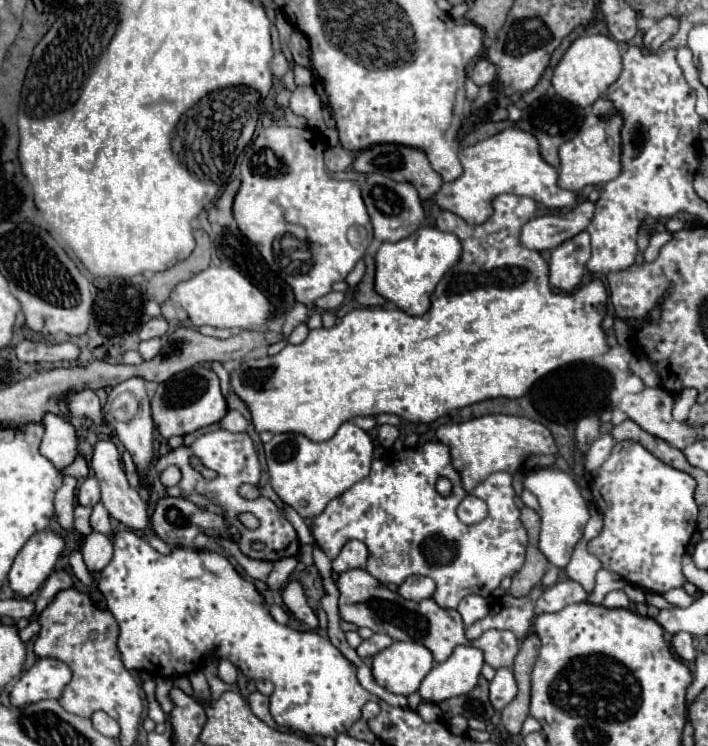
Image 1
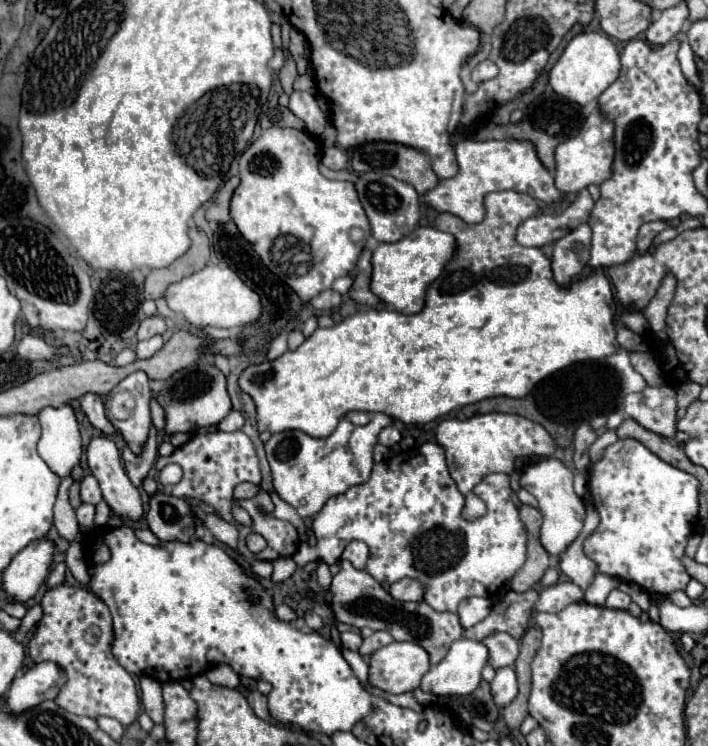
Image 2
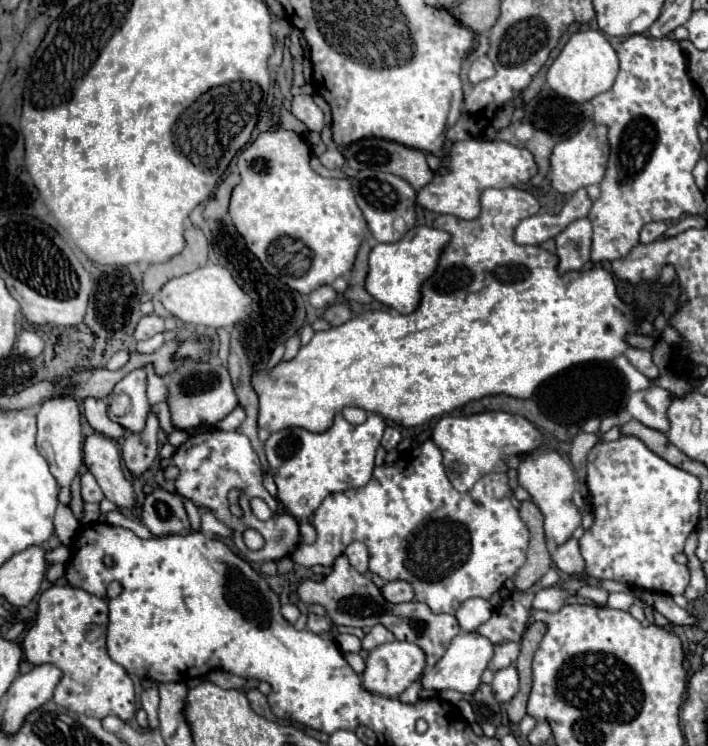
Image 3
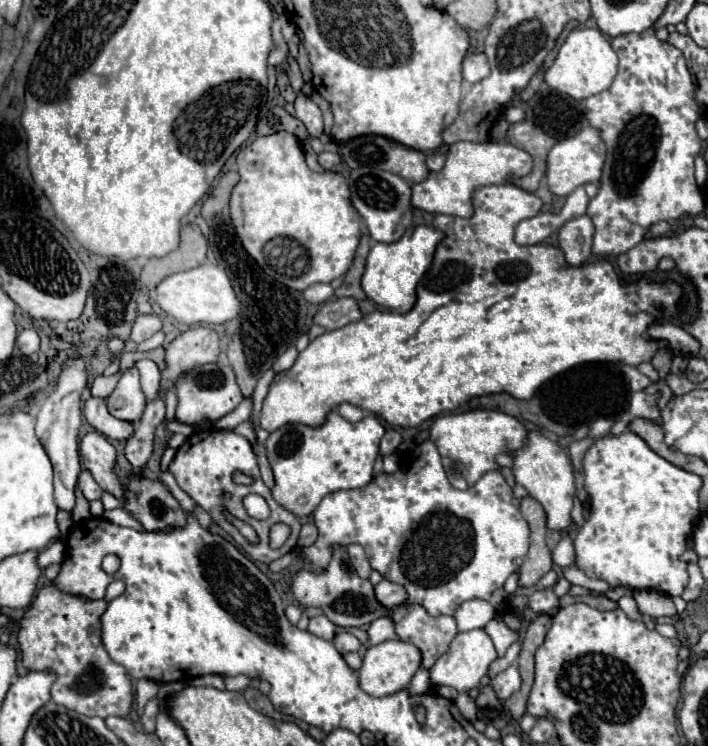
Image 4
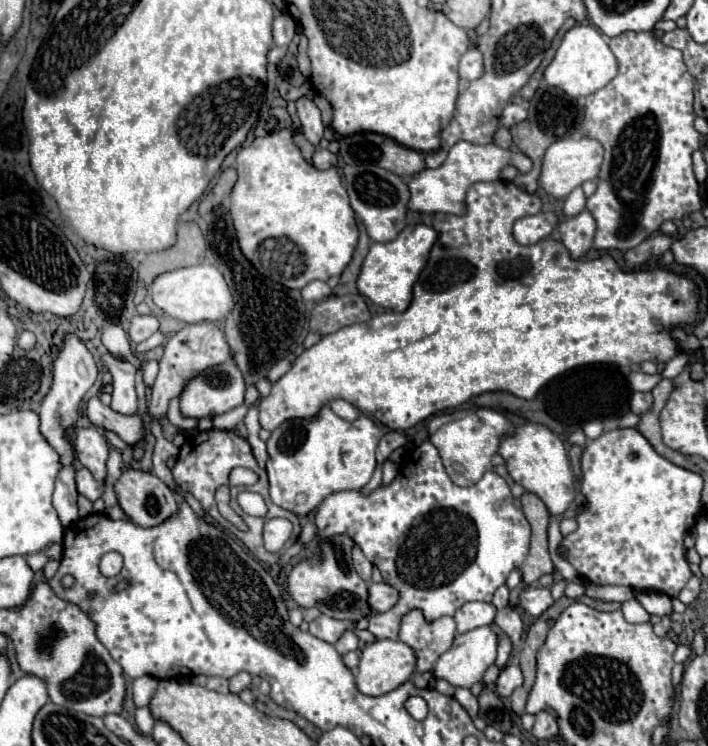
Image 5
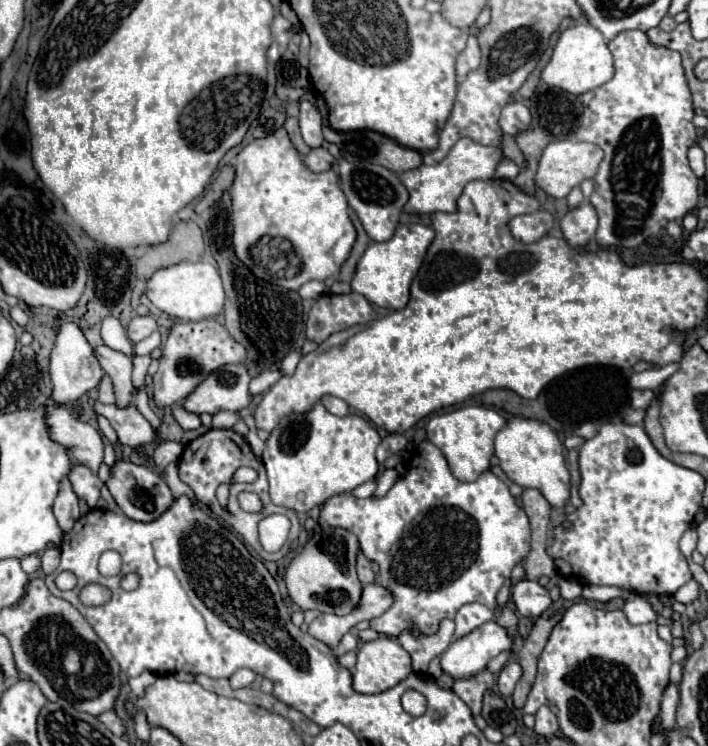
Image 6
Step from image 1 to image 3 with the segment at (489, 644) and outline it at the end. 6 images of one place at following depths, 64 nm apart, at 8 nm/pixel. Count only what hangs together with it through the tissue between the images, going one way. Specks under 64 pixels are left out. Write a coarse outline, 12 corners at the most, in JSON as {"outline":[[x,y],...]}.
{"outline":[[520,644],[494,646],[496,654],[488,666],[492,672],[512,666]]}

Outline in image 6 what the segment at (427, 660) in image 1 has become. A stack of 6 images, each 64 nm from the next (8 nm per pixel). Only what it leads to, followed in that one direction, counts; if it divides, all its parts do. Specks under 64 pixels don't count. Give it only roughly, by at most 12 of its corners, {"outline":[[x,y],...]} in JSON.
{"outline":[[382,636],[358,648],[352,686],[378,694],[410,672],[410,654]]}

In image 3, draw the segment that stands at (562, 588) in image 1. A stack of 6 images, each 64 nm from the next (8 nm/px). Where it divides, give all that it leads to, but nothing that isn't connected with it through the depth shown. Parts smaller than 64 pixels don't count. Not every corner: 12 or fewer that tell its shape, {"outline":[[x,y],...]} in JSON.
{"outline":[[560,586],[542,588],[534,594],[532,608],[558,612],[566,592]]}

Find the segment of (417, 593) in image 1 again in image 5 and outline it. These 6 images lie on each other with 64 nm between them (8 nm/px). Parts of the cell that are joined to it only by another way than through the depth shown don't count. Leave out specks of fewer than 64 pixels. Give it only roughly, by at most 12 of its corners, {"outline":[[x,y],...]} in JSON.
{"outline":[[368,584],[368,606],[382,614],[398,602],[398,590]]}

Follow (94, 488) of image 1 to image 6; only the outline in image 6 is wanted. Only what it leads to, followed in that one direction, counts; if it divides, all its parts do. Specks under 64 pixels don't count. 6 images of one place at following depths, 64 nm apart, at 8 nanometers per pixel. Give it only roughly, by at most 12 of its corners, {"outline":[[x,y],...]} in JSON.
{"outline":[[84,464],[68,476],[76,496],[96,508],[104,482]]}

